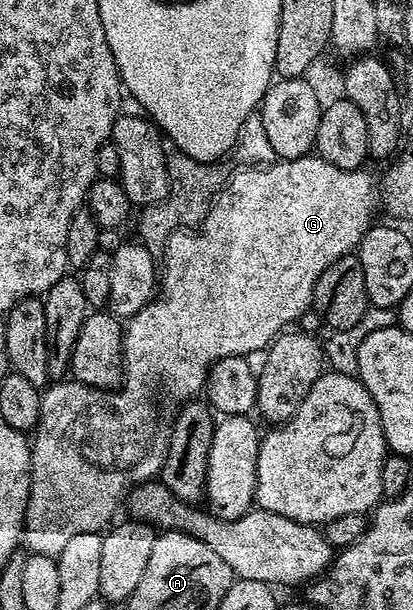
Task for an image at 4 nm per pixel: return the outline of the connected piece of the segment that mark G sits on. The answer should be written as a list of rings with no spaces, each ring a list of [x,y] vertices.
[[[318,156],[288,158],[275,160],[272,163],[272,166],[255,164],[250,168],[236,169],[228,178],[226,186],[215,197],[215,201],[211,203],[209,212],[198,229],[194,232],[187,228],[175,230],[167,237],[167,241],[163,243],[161,255],[161,285],[147,306],[141,308],[141,312],[137,312],[125,322],[121,355],[121,385],[118,388],[98,390],[92,386],[86,386],[84,382],[59,380],[42,391],[39,424],[34,427],[33,437],[30,439],[31,487],[27,501],[27,515],[23,517],[22,541],[30,553],[58,556],[61,548],[65,548],[65,544],[69,544],[73,536],[100,533],[112,521],[110,518],[114,516],[115,509],[121,506],[128,493],[143,482],[152,481],[162,471],[163,458],[167,454],[171,424],[175,421],[175,415],[186,403],[198,399],[204,393],[207,373],[211,371],[211,365],[229,356],[242,358],[252,356],[251,354],[257,353],[258,350],[259,353],[266,351],[280,334],[295,324],[290,322],[297,321],[306,310],[312,309],[313,288],[317,280],[321,280],[321,272],[325,272],[329,264],[358,251],[359,242],[373,225],[371,217],[375,214],[375,206],[377,210],[377,178],[374,178],[367,168],[342,170]]]

